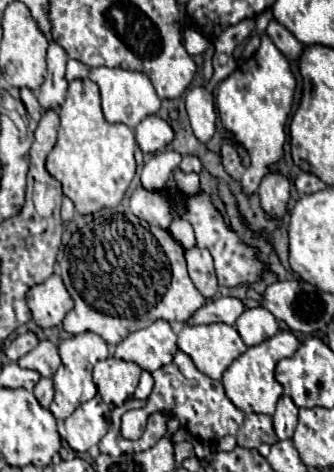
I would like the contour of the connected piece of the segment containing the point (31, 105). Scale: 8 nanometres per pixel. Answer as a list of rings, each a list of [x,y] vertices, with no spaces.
[[[20,89],[20,101],[24,103],[24,107],[26,107],[26,111],[28,111],[30,127],[32,127],[32,131],[34,131],[34,127],[36,127],[36,125],[38,125],[38,121],[40,121],[42,107],[40,107],[40,103],[38,103],[36,95],[34,95],[32,91],[28,91],[28,89]]]

